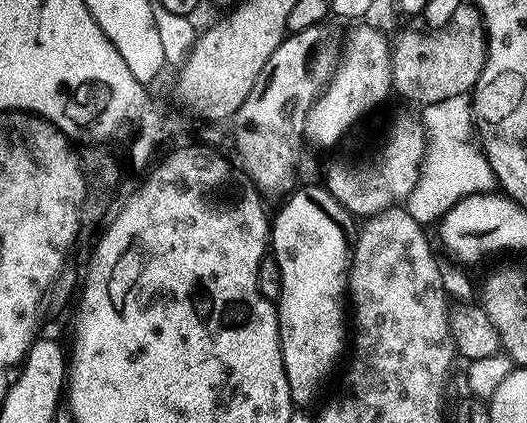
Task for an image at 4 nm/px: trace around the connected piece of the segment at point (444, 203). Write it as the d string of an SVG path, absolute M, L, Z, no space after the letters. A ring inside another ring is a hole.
M468 95L452 96L440 103L422 107L421 121L427 149L419 172L419 183L407 195L405 209L411 213L413 220L430 224L463 198L494 191L497 179L491 170L491 162L477 141L475 116L471 112L471 99Z

